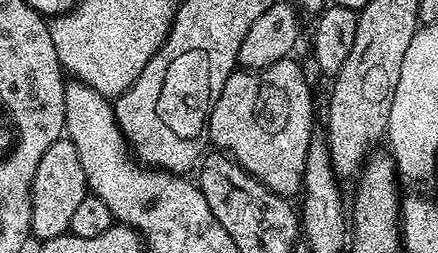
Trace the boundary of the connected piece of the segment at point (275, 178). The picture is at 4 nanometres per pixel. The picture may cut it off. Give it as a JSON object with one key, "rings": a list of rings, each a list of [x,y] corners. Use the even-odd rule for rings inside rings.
{"rings":[[[286,56],[265,69],[233,71],[222,87],[222,95],[214,103],[206,122],[206,137],[217,150],[227,151],[251,177],[257,177],[266,188],[280,197],[295,198],[304,184],[304,164],[312,129],[312,93],[304,82],[304,69]]]}

